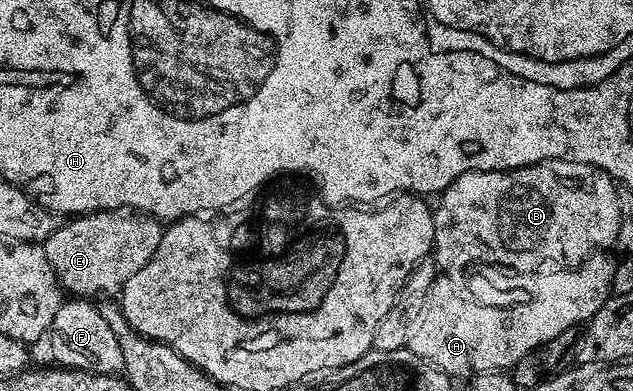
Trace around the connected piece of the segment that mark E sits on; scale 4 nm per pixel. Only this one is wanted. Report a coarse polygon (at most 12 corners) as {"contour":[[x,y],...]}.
{"contour":[[89,212],[42,241],[64,293],[118,293],[153,258],[164,225]]}

